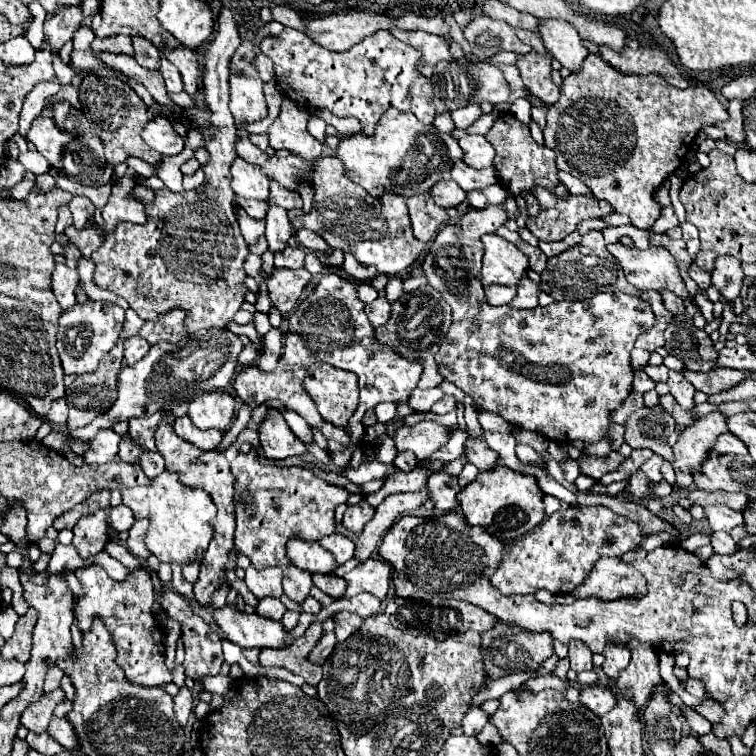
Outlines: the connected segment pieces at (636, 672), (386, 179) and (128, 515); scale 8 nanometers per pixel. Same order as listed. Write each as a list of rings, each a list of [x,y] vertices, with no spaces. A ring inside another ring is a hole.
[[[631,640],[627,648],[631,652],[631,664],[619,674],[617,686],[627,700],[635,702],[637,712],[641,712],[641,708],[649,700],[651,688],[661,682],[659,658],[653,646],[645,646],[637,640]]]
[[[389,108],[389,112],[381,116],[373,136],[355,134],[355,136],[341,138],[335,156],[341,158],[347,178],[363,186],[371,196],[377,196],[377,192],[393,192],[397,196],[417,196],[427,188],[431,188],[435,182],[439,182],[443,164],[447,162],[447,170],[449,170],[453,158],[463,158],[463,150],[457,144],[457,140],[453,140],[449,134],[439,132],[435,126],[421,124],[411,112],[399,112],[395,108]]]
[[[119,504],[119,506],[109,510],[109,528],[111,528],[111,532],[115,532],[115,534],[125,532],[125,530],[131,528],[133,522],[135,522],[133,512],[127,506]]]

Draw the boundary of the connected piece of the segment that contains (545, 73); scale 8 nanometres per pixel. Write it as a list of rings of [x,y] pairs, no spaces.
[[[531,50],[529,54],[523,54],[517,58],[517,68],[525,82],[525,88],[531,92],[531,96],[547,104],[553,104],[560,96],[560,89],[555,86],[551,77],[552,59],[548,50],[545,53]]]

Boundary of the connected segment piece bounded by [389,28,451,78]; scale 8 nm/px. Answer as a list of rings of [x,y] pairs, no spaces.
[[[391,28],[389,32],[393,32],[393,36],[397,36],[399,40],[407,42],[409,46],[413,46],[415,50],[421,52],[421,60],[417,62],[417,70],[427,78],[433,74],[433,66],[437,62],[451,60],[449,46],[441,36],[425,34],[425,32],[405,32],[399,28]]]

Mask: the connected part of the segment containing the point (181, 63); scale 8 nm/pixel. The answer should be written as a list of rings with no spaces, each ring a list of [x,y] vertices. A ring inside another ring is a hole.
[[[177,46],[173,50],[163,50],[161,56],[167,58],[179,70],[179,74],[183,78],[183,84],[185,84],[185,92],[189,96],[195,96],[199,76],[201,76],[197,54],[193,50],[189,50],[189,48],[185,48],[185,46]]]

